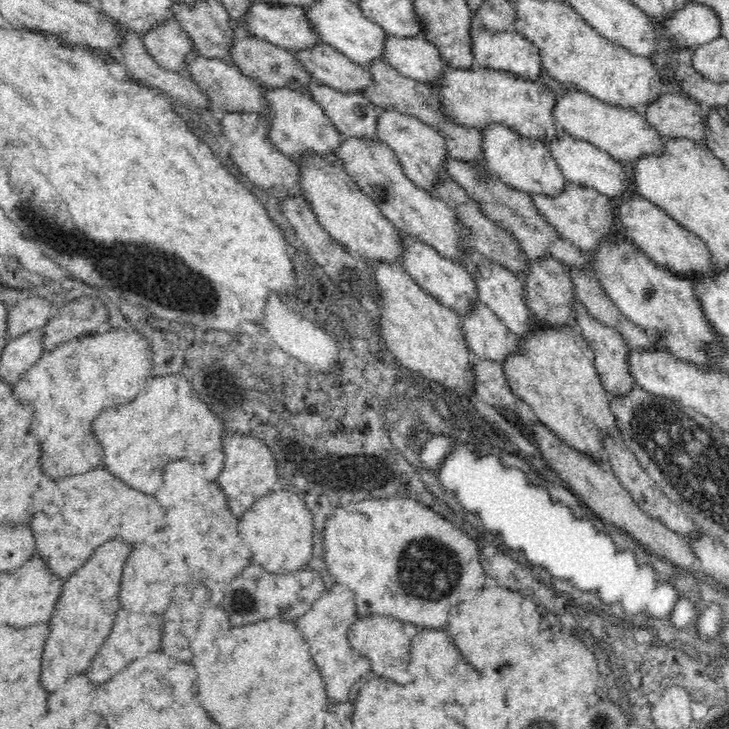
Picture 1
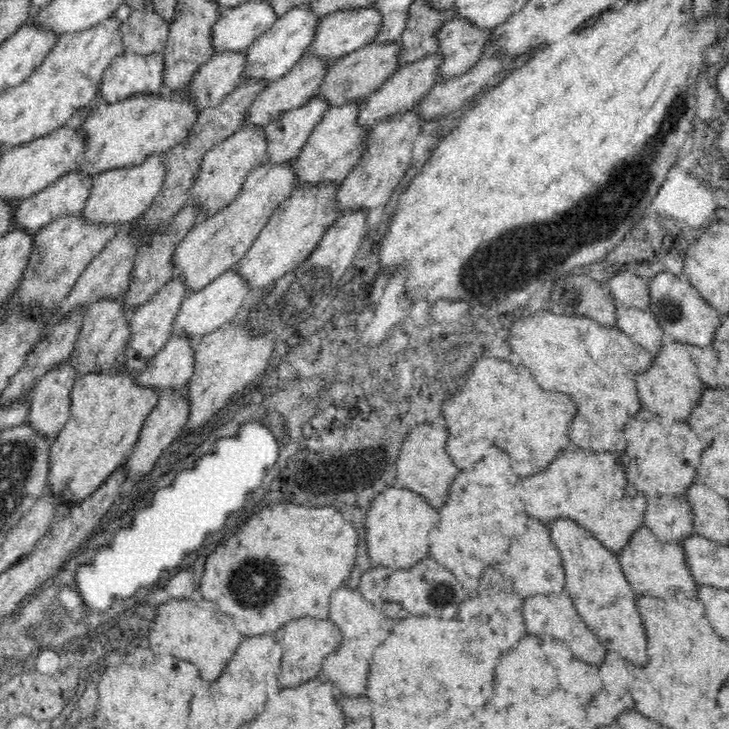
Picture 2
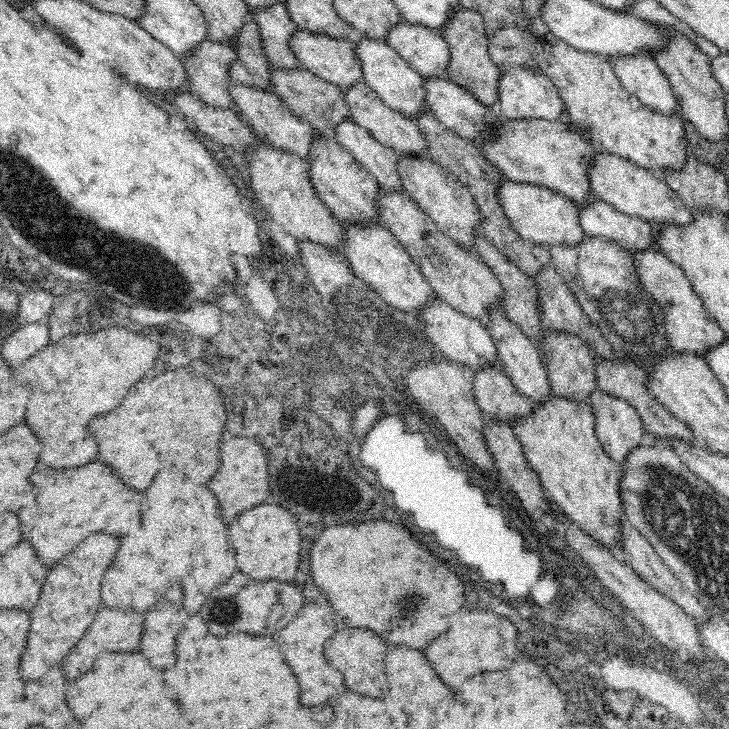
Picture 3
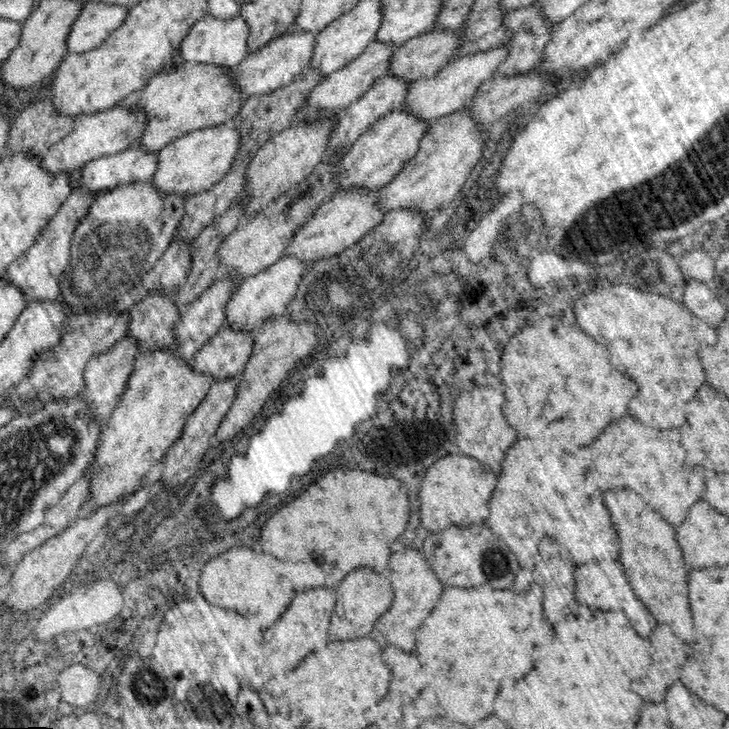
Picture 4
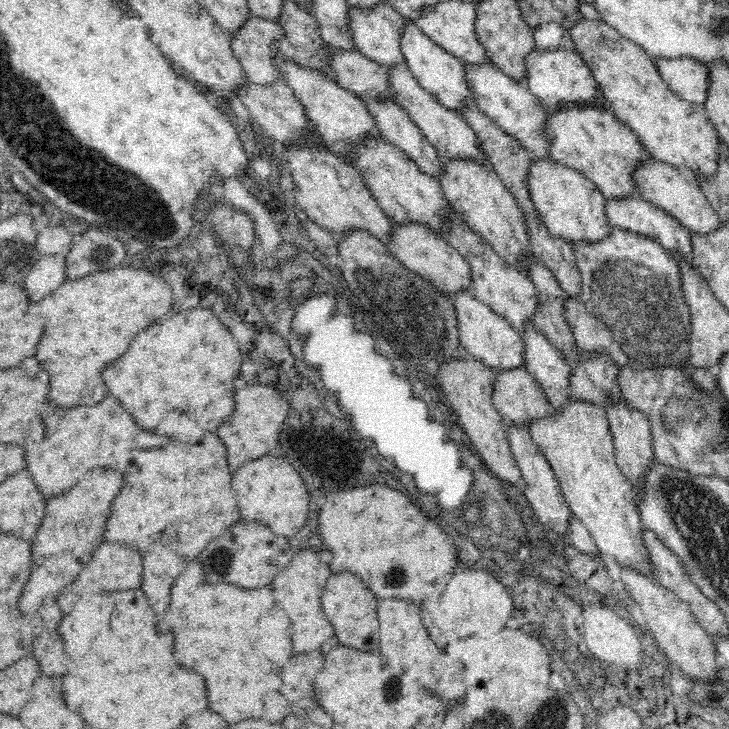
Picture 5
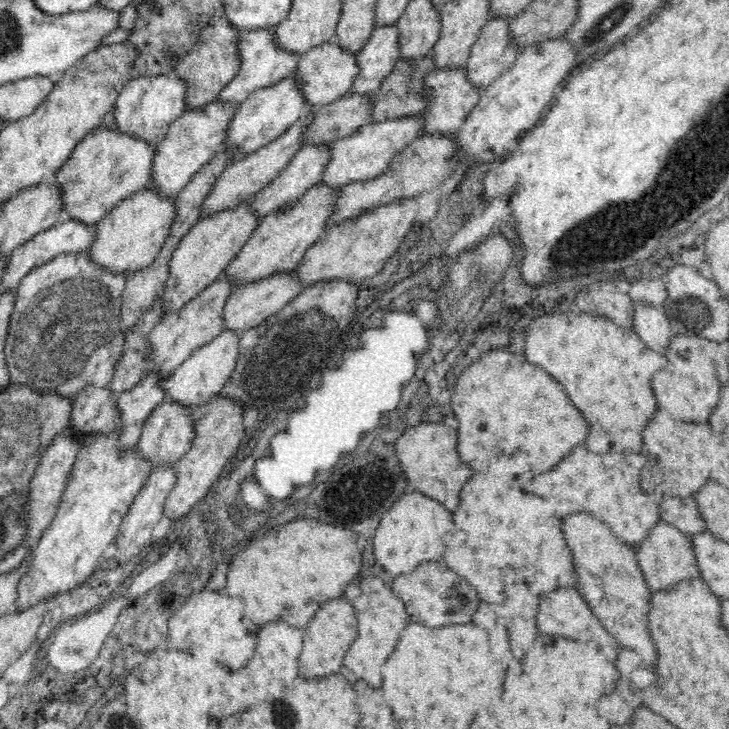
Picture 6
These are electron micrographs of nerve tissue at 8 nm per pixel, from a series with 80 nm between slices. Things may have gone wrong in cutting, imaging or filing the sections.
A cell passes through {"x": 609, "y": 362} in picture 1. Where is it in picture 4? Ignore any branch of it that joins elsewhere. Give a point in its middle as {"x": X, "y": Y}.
{"x": 106, "y": 376}

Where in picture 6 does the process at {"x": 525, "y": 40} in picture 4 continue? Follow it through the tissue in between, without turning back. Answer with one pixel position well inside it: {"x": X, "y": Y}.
{"x": 450, "y": 97}

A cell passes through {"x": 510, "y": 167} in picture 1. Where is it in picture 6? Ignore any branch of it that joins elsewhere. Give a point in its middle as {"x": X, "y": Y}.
{"x": 128, "y": 240}

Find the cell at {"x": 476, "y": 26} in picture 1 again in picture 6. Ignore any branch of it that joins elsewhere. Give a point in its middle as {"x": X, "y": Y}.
{"x": 145, "y": 108}

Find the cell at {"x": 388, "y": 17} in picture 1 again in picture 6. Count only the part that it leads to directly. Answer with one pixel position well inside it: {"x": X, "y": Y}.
{"x": 263, "y": 63}

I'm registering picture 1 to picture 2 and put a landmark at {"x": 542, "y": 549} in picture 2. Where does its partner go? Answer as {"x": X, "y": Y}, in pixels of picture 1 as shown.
{"x": 143, "y": 562}

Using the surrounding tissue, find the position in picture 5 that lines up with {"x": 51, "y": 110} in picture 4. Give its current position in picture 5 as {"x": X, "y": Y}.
{"x": 708, "y": 160}

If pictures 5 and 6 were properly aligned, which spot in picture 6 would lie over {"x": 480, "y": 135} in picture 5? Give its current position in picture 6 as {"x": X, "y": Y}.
{"x": 234, "y": 162}

